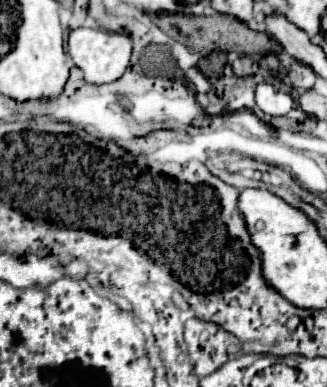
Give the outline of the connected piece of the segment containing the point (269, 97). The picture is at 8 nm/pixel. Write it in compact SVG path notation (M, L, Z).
M259 84L255 88L255 102L265 114L271 116L285 116L295 106L289 94L275 90L271 84Z

